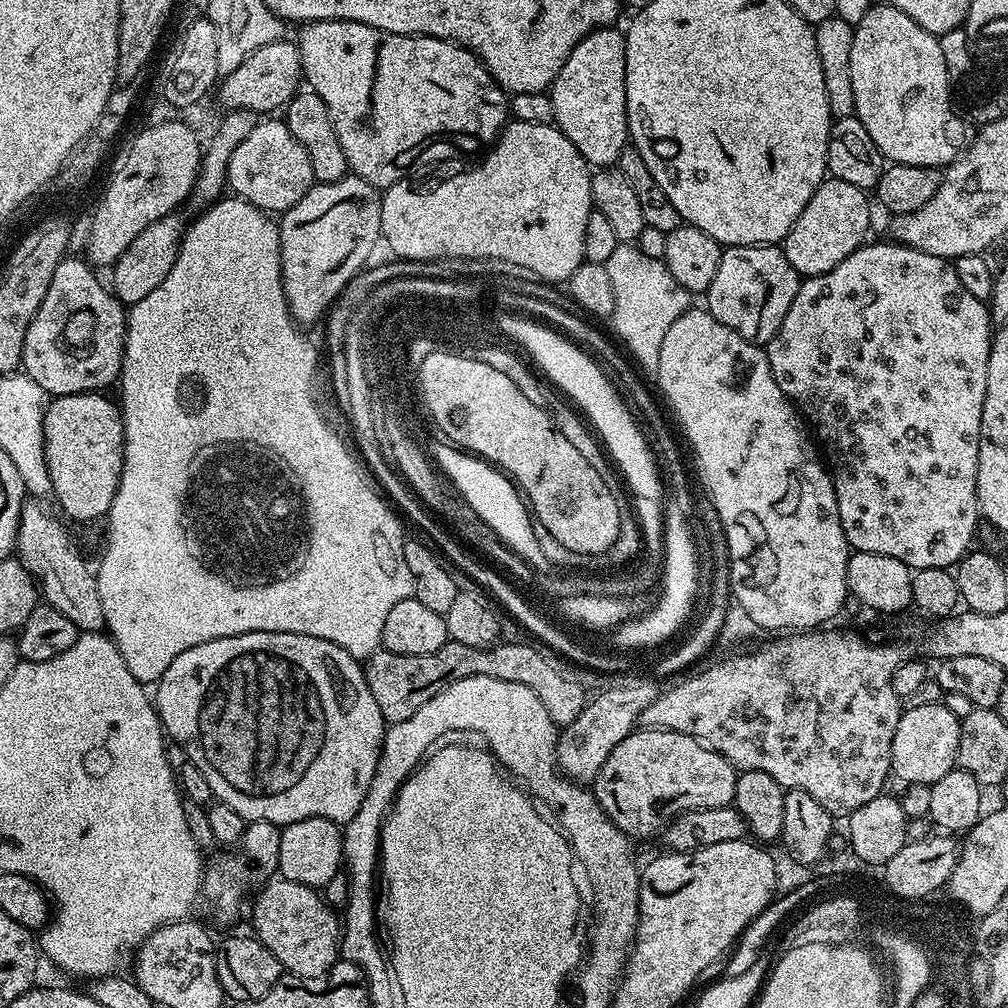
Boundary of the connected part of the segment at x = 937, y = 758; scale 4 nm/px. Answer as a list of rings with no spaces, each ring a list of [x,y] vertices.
[[[943,702],[936,704],[916,704],[913,708],[905,707],[900,713],[898,730],[894,730],[894,742],[892,743],[892,771],[891,775],[904,780],[909,784],[933,784],[938,778],[950,774],[950,770],[957,767],[956,755],[958,754],[958,734],[960,733],[960,721],[957,716],[950,714],[950,710]]]

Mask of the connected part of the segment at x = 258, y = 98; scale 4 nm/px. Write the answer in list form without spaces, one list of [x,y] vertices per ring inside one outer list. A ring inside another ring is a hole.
[[[281,38],[254,50],[219,81],[218,93],[225,109],[245,108],[257,114],[272,114],[275,108],[283,109],[292,101],[302,84],[300,49],[295,43],[287,44],[286,41]]]

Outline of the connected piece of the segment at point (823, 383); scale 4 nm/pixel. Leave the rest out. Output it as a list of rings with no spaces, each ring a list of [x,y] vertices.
[[[865,243],[856,248],[854,254],[838,262],[834,270],[801,279],[798,294],[794,294],[794,302],[790,302],[790,310],[786,310],[786,318],[782,318],[782,326],[768,341],[766,351],[774,382],[778,382],[782,394],[786,394],[802,413],[826,457],[838,498],[838,514],[849,549],[870,554],[886,554],[890,558],[898,558],[898,562],[906,562],[906,566],[913,570],[951,569],[973,547],[972,535],[976,532],[976,523],[981,523],[982,520],[976,493],[978,450],[994,323],[989,315],[989,305],[966,290],[955,273],[952,262],[945,260],[943,256],[926,254],[905,244],[887,243]]]

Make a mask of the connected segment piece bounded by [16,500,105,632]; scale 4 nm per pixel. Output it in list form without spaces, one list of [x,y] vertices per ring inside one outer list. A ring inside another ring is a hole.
[[[30,500],[20,511],[16,554],[36,579],[45,603],[66,615],[80,632],[101,632],[105,629],[105,610],[98,595],[96,575],[89,568],[65,526],[52,516],[39,501]]]

